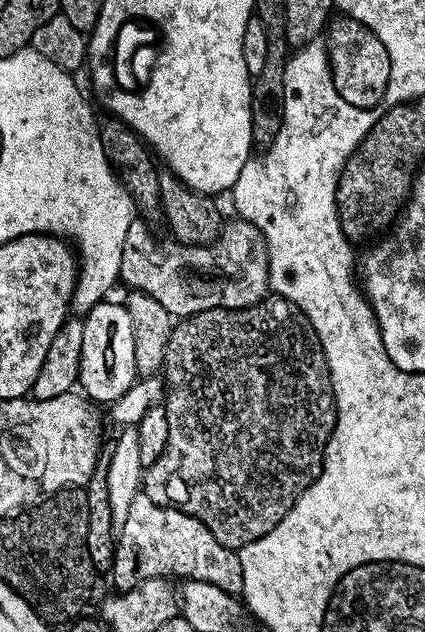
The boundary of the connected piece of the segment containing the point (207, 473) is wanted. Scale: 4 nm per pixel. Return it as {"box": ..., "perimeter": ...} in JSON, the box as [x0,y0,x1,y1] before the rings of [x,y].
{"box":[141,295,338,551],"perimeter":[[[267,295],[254,305],[245,305],[243,309],[209,309],[203,313],[196,313],[193,317],[179,320],[171,328],[164,377],[170,392],[164,401],[168,415],[168,447],[164,447],[164,455],[160,455],[156,463],[145,466],[141,492],[146,493],[148,499],[152,499],[152,503],[166,505],[200,519],[200,523],[204,523],[204,527],[208,527],[208,531],[212,531],[212,535],[216,535],[216,539],[220,539],[224,547],[235,551],[243,549],[248,543],[268,535],[268,531],[272,531],[272,527],[276,527],[276,523],[280,523],[280,519],[288,515],[299,495],[318,478],[322,470],[326,444],[338,416],[330,368],[320,339],[306,316],[291,301],[277,295]]]}

